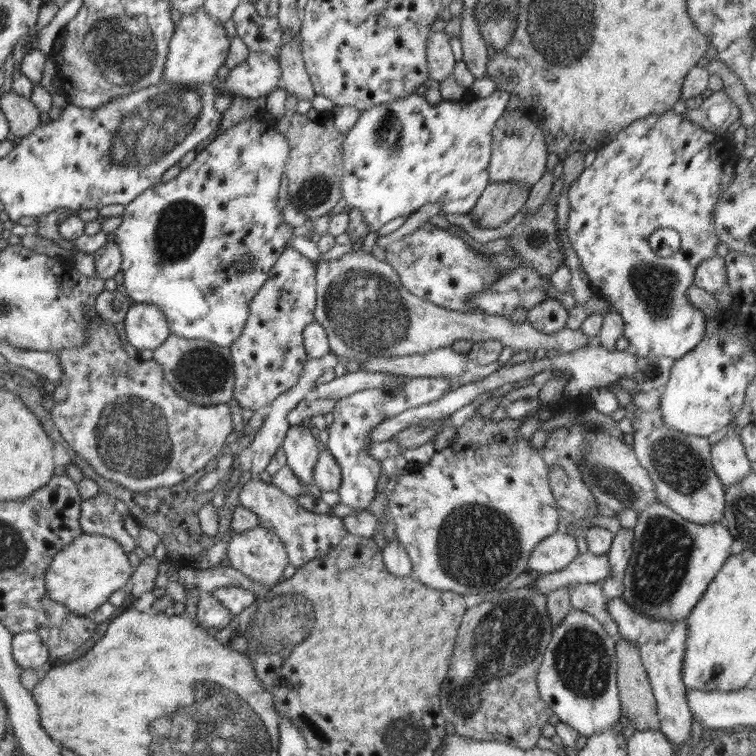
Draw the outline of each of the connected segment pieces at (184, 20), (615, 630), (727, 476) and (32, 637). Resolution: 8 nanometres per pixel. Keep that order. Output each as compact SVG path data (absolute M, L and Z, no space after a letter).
M202 7L198 8L194 14L183 14L182 18L176 22L176 32L168 45L162 81L191 87L200 86L202 83L212 83L229 51L231 40L224 26L207 16Z
M574 583L569 587L571 605L581 611L590 613L606 629L606 632L617 642L622 637L618 625L609 613L606 595L601 585L594 583Z
M736 433L711 446L711 464L720 482L726 486L742 482L751 472L751 462Z
M36 632L13 634L11 645L14 660L22 669L35 671L43 667L43 664L48 660L48 647Z

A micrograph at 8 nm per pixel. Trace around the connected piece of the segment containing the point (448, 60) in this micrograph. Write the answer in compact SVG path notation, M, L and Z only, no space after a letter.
M431 32L427 40L427 65L429 78L441 83L453 73L454 55L450 48L450 37L443 32Z

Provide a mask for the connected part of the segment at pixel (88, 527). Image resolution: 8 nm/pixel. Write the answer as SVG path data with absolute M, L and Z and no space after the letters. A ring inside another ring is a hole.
M101 493L90 500L83 499L79 523L84 533L113 538L128 554L136 551L137 544L124 529L122 515L115 510L115 502L113 496Z

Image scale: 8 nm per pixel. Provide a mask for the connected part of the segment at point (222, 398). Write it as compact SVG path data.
M170 333L158 348L153 359L162 367L170 386L188 402L200 406L228 403L233 398L235 376L230 347L221 347L202 339L187 339Z

